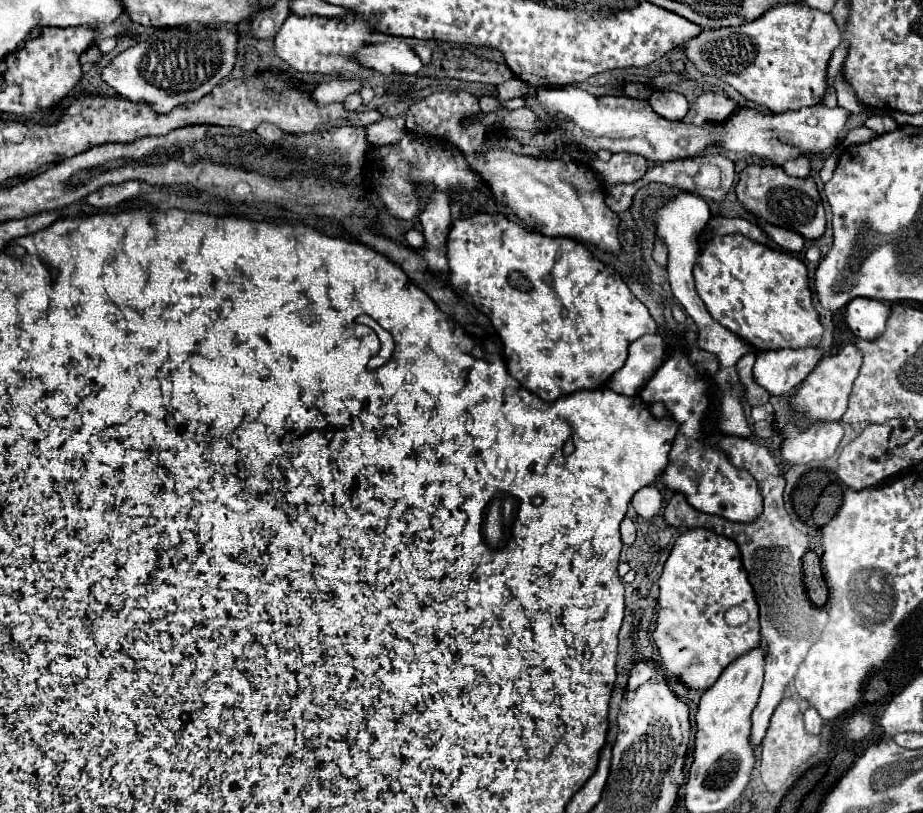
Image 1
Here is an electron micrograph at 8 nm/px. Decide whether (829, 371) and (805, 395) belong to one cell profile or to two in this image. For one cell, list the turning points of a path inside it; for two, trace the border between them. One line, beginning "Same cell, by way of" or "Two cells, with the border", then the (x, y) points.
Same cell, by way of (824, 391)

